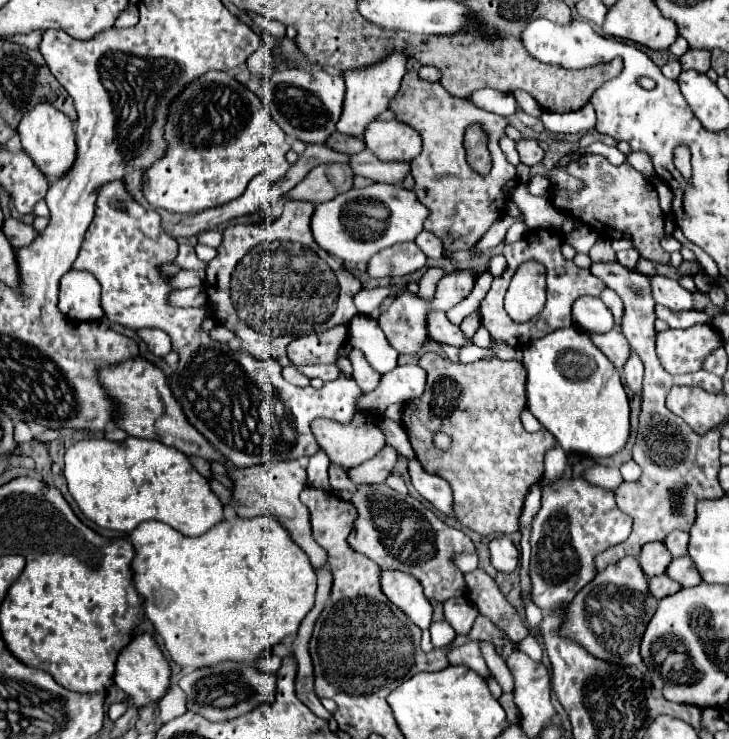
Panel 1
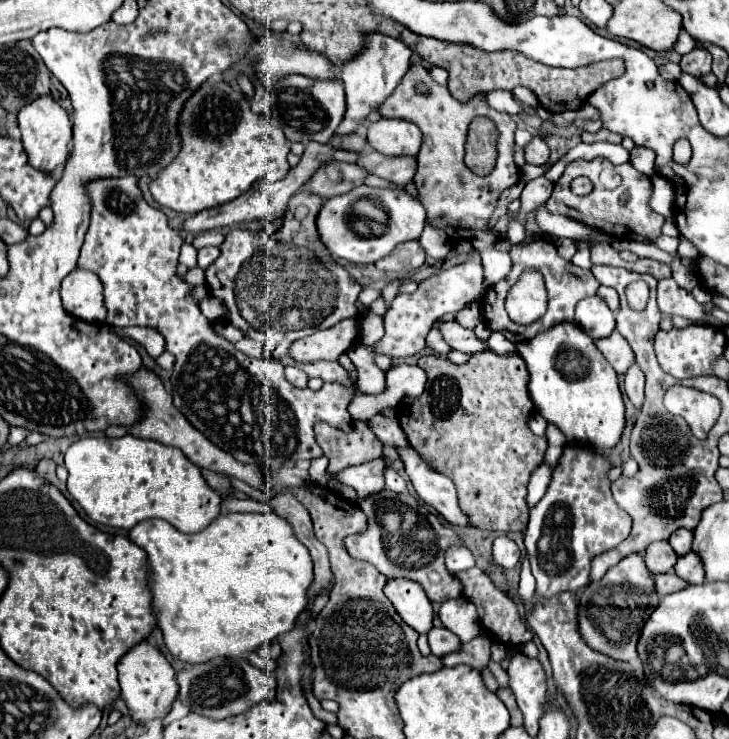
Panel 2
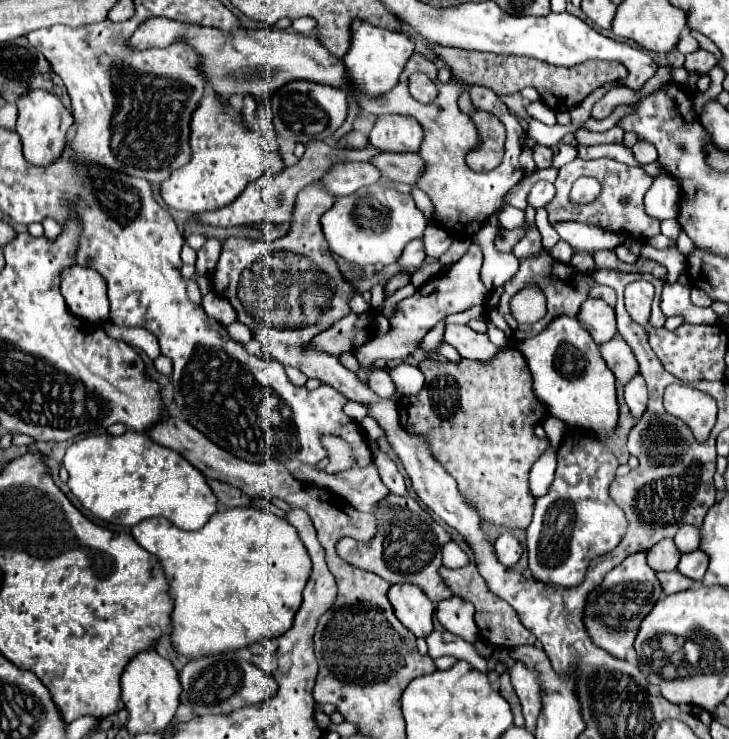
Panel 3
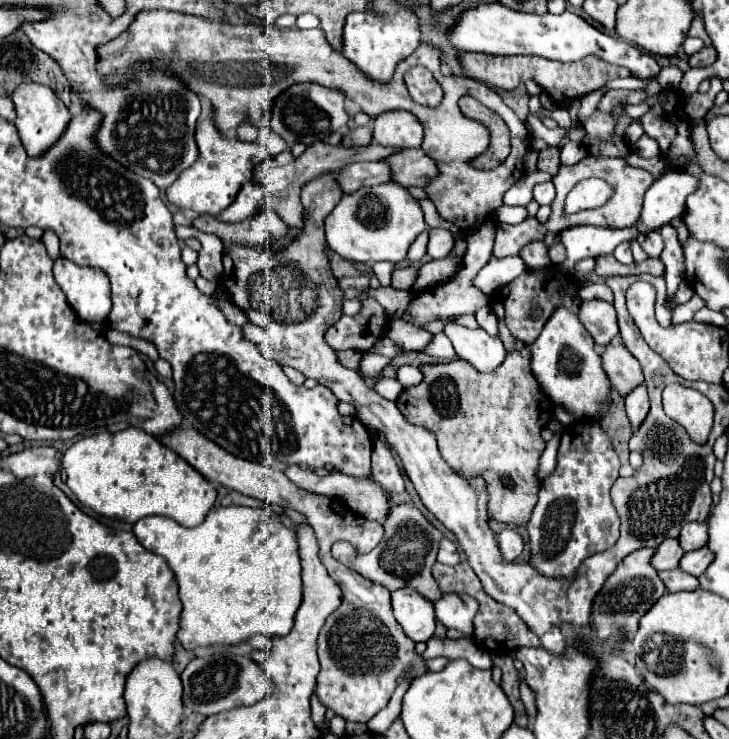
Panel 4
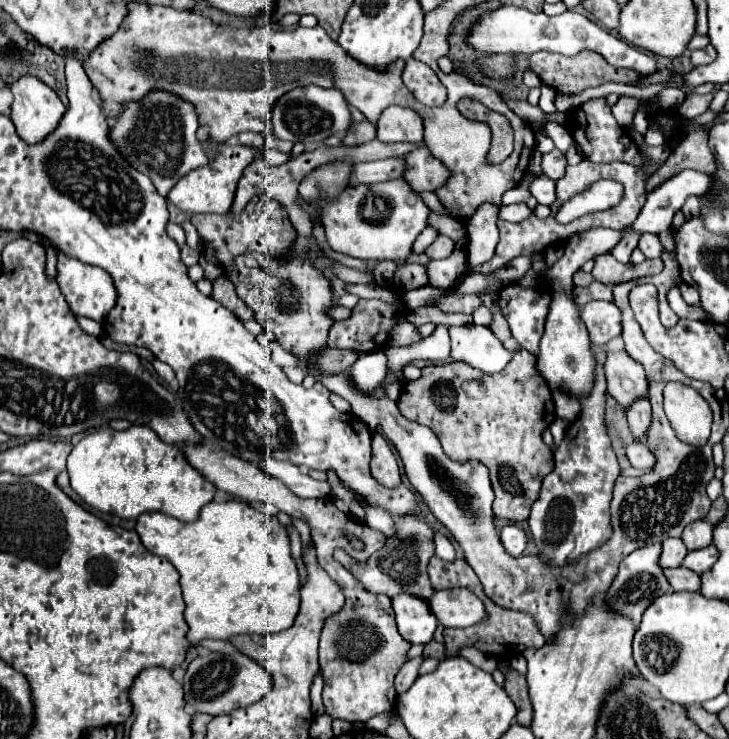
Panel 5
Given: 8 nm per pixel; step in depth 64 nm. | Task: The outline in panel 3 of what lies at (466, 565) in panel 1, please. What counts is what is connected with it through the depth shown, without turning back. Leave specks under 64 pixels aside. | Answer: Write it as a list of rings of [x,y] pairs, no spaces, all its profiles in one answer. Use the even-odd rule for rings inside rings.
[[[448,542],[444,546],[444,560],[442,562],[444,562],[446,568],[456,570],[456,568],[462,568],[462,566],[470,564],[470,558],[466,556],[466,552],[456,542]]]

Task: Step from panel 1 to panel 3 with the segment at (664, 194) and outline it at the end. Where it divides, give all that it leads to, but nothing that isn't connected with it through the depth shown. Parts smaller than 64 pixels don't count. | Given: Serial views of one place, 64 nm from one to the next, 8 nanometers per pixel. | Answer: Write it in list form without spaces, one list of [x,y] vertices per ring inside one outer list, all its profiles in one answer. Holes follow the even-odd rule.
[[[662,172],[654,178],[652,188],[646,192],[646,198],[644,198],[646,212],[658,220],[676,218],[678,198],[680,198],[678,180],[670,178],[666,172]]]

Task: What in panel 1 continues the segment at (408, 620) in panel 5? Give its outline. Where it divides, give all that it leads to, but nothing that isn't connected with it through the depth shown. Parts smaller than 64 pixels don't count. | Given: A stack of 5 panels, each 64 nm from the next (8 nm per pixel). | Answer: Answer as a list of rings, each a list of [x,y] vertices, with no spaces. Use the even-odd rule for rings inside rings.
[[[382,570],[380,588],[386,598],[396,604],[416,626],[420,626],[422,630],[430,626],[432,606],[422,592],[422,584],[414,576],[398,570]]]

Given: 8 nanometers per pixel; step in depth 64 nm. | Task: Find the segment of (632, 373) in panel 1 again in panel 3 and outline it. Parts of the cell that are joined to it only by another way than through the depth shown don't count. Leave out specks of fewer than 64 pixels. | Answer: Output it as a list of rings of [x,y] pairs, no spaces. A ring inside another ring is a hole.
[[[636,374],[636,376],[624,386],[624,398],[626,398],[626,404],[630,406],[632,416],[638,420],[638,418],[642,416],[642,412],[646,410],[646,402],[648,402],[646,382],[644,382],[642,374]]]

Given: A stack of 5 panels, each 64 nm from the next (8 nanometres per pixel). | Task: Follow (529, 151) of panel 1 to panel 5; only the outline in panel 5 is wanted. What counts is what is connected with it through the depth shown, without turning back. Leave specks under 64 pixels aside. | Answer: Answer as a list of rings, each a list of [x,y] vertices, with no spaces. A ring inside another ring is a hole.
[[[554,148],[552,152],[548,152],[548,154],[542,156],[542,172],[548,178],[552,178],[552,180],[562,178],[564,168],[566,168],[566,158],[564,158],[564,154],[560,150]]]

